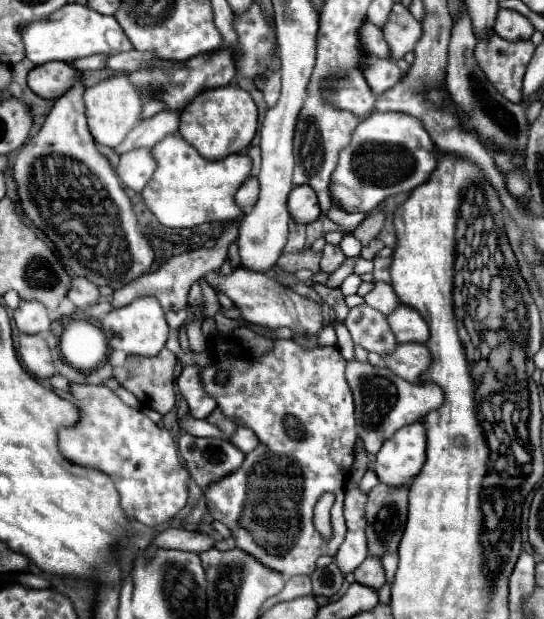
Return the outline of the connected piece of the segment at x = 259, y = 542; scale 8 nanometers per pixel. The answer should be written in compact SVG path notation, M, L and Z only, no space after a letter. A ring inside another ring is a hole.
M277 340L273 350L267 352L263 358L253 360L247 358L241 348L233 342L217 344L215 346L217 364L231 372L231 378L225 386L215 384L215 366L207 366L203 370L203 384L205 390L217 400L217 406L223 410L225 416L235 420L239 426L251 428L259 434L261 446L245 456L243 466L221 478L219 482L211 484L205 490L207 510L209 514L223 522L235 542L253 558L259 558L263 566L275 570L283 576L299 576L299 574L313 574L315 562L319 556L335 556L343 538L345 538L345 518L343 518L343 488L347 480L347 472L355 460L355 404L351 388L345 380L345 360L335 346L327 348L313 348L303 350L303 346L295 344L293 340ZM279 460L287 460L291 468L279 468ZM325 492L335 492L335 504L331 508L331 524L333 524L333 538L325 542L313 526L313 508L317 500Z

